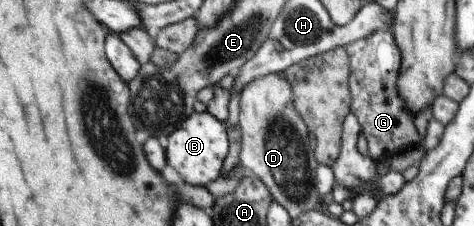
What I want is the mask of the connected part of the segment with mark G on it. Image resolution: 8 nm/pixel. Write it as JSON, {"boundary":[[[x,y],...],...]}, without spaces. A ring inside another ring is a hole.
{"boundary":[[[375,31],[365,39],[349,43],[345,51],[350,63],[350,112],[357,117],[367,139],[370,162],[387,163],[392,155],[405,153],[407,149],[422,143],[422,132],[415,127],[414,117],[397,91],[402,55],[394,36],[390,32]]]}

